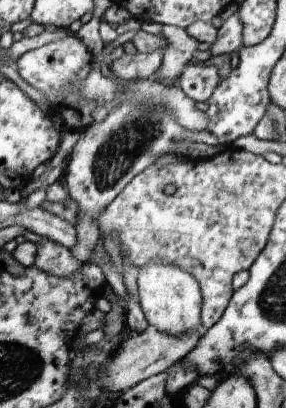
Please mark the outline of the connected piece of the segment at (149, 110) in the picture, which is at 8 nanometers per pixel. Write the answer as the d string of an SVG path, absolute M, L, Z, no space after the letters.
M107 64L102 66L100 72L117 82L117 102L119 104L109 111L102 122L94 123L82 133L73 148L73 153L69 156L62 179L69 196L77 202L79 207L79 217L74 225L77 232L77 244L73 244L73 248L70 250L71 254L83 264L92 259L94 249L100 240L97 227L99 214L117 198L135 176L156 164L163 156L177 152L179 144L183 144L183 142L205 142L208 146L219 146L220 144L219 140L207 131L190 130L181 126L173 118L171 110L167 110L167 106L153 104L151 98L147 98L143 102L125 100L129 82L143 80L143 78L123 80L115 74L114 70L110 70Z

